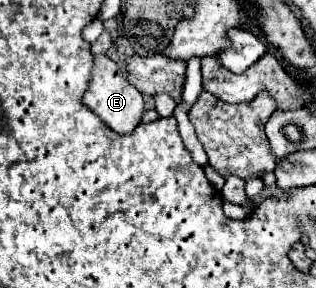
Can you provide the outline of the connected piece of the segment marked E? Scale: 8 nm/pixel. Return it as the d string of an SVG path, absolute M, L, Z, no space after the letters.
M100 55L98 59L94 59L94 67L92 67L92 75L90 75L90 83L86 93L82 95L82 103L96 113L112 131L126 135L130 131L136 129L136 125L140 123L140 117L144 113L144 99L138 93L138 89L134 89L134 85L128 83L128 79L124 77L122 71L116 69L116 63L110 61L106 55Z

